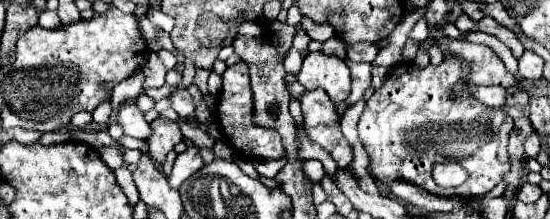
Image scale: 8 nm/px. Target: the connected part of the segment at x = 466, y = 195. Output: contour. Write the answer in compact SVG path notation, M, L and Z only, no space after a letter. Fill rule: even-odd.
M446 55L440 65L428 65L418 67L414 63L404 63L392 69L390 77L384 81L384 85L368 99L366 109L358 121L358 133L364 149L370 157L370 173L380 183L390 181L408 181L412 185L418 185L426 189L428 193L440 195L440 197L460 197L464 201L472 201L476 197L482 197L490 193L504 177L504 173L510 171L510 157L508 157L508 137L514 129L512 117L494 107L486 107L474 95L468 91L470 65L462 61L460 57ZM436 163L460 163L466 165L468 179L460 187L440 187L432 179L432 167Z

